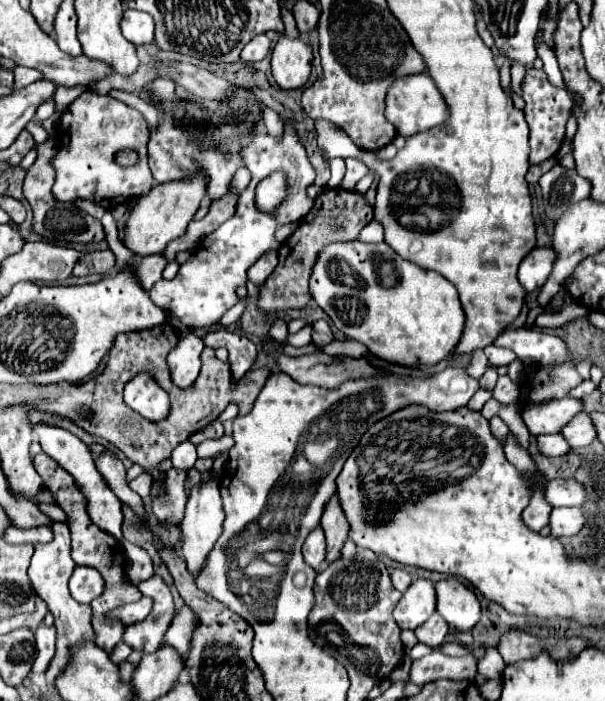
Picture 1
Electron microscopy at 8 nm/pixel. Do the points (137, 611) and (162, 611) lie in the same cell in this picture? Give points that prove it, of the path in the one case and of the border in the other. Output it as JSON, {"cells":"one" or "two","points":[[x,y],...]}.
{"cells":"two","points":[[125,626],[143,621],[149,615],[149,612],[151,612],[152,599],[142,597]]}

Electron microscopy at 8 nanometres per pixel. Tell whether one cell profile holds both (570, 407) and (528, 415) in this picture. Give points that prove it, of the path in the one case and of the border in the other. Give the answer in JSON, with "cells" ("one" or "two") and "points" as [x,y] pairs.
{"cells":"one","points":[[549,411]]}

